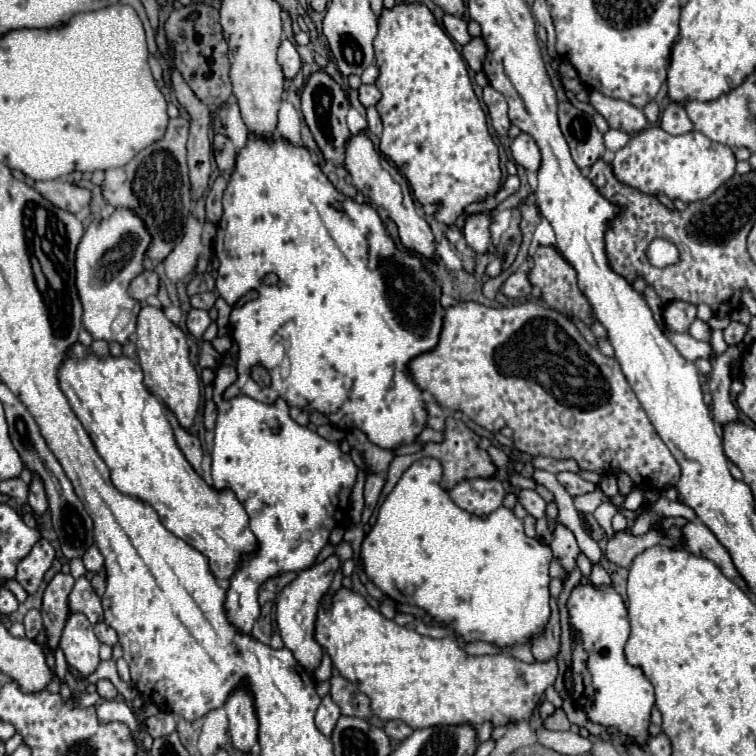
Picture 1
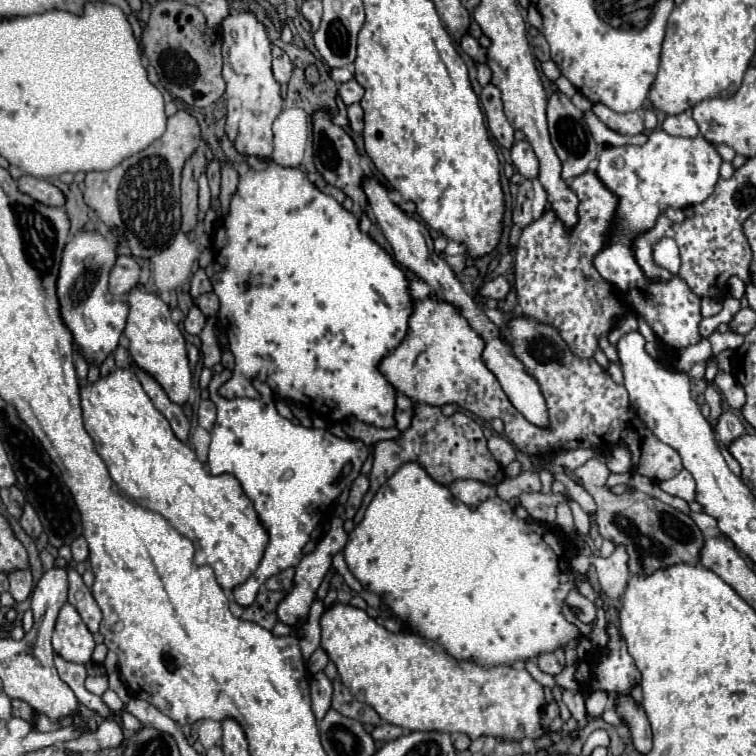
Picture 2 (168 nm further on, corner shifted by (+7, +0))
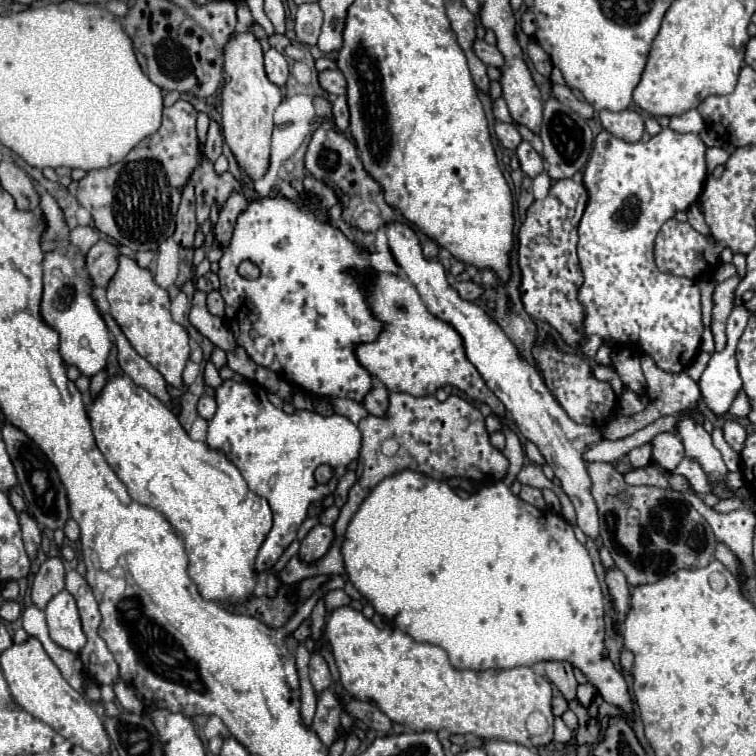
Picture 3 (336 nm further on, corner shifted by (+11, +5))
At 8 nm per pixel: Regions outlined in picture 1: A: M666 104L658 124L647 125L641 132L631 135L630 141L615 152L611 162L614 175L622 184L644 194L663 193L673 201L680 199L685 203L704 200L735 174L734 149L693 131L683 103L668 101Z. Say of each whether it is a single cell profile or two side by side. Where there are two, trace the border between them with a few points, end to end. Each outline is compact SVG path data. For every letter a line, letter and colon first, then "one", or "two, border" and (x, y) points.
A: two, border (658, 123), (670, 134), (692, 131)

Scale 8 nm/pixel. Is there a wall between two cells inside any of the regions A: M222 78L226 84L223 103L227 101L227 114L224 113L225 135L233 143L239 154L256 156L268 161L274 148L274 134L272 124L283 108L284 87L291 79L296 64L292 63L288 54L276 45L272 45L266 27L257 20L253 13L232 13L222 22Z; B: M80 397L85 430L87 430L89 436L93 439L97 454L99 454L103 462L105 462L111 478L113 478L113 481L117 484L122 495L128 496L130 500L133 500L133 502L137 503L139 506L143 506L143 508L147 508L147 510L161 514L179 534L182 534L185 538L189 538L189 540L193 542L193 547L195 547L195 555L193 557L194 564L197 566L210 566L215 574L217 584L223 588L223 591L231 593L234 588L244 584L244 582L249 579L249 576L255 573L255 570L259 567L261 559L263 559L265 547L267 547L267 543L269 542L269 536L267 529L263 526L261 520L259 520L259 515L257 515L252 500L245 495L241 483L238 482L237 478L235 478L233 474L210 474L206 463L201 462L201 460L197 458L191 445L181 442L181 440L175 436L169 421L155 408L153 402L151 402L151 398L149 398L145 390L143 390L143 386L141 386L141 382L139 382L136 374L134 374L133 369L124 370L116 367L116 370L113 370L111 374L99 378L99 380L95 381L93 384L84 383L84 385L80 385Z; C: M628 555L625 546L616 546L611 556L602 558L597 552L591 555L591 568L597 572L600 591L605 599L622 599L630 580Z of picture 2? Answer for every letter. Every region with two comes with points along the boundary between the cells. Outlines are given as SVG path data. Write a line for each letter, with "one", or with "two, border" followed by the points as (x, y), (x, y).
A: two, border (272, 45), (272, 76), (283, 87)
B: one
C: one

